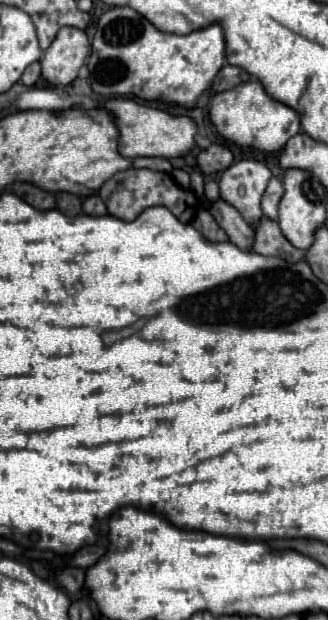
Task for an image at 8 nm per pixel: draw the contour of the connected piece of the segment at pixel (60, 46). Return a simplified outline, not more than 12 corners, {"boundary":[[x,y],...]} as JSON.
{"boundary":[[61,27],[43,57],[43,79],[69,85],[89,55],[77,27]]}

